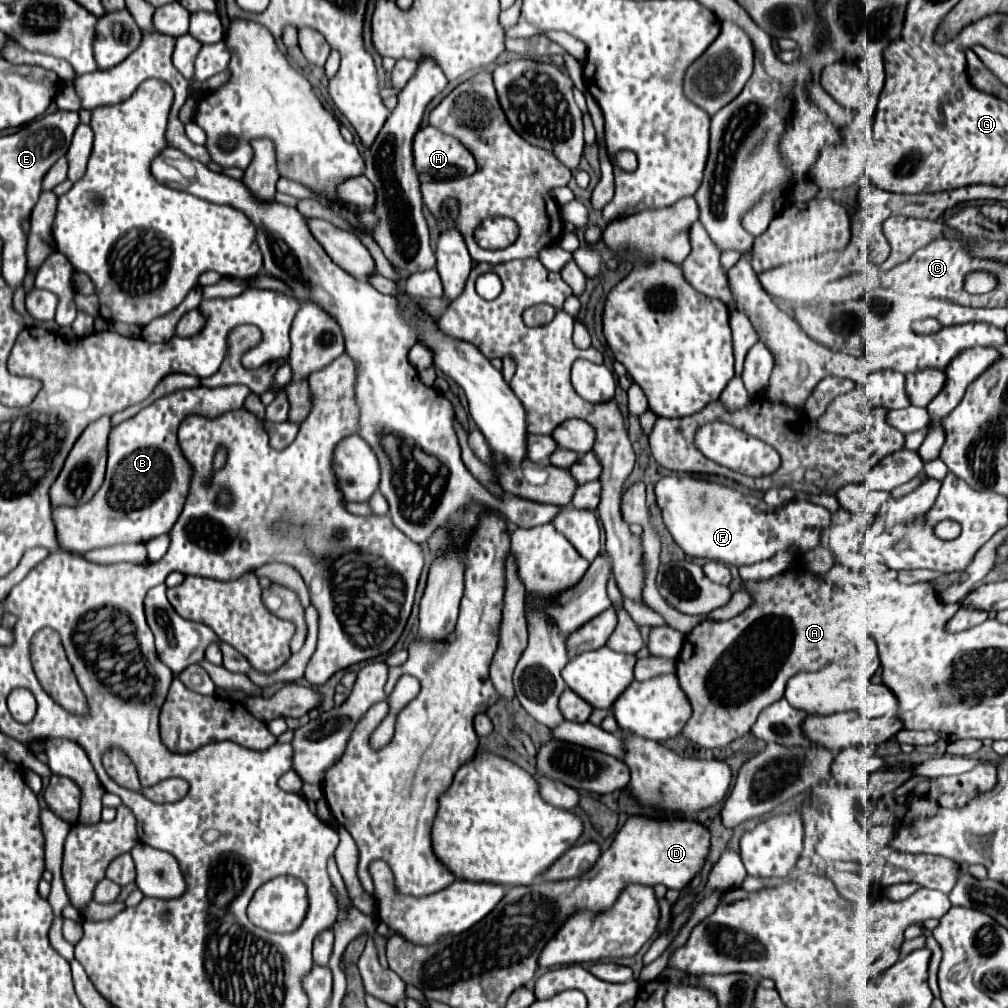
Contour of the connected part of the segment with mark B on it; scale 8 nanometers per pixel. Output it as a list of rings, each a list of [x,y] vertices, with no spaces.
[[[222,386],[178,390],[140,410],[134,418],[112,428],[108,438],[108,470],[106,480],[96,496],[82,506],[54,508],[52,520],[56,526],[58,544],[68,552],[88,552],[94,548],[148,542],[168,534],[180,516],[190,488],[192,468],[178,446],[178,426],[188,416],[216,418],[242,408],[248,386]]]

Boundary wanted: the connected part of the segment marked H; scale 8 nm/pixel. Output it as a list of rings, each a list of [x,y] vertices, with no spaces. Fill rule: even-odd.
[[[424,126],[412,140],[412,156],[420,182],[440,182],[476,172],[472,154],[452,136]]]

